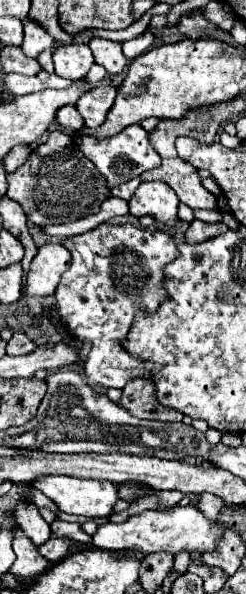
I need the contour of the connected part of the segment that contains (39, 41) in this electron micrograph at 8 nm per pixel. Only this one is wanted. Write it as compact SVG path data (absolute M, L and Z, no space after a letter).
M25 18L23 24L25 24L25 40L21 44L21 50L27 56L35 58L39 52L43 52L45 48L49 48L53 44L53 38L37 22L33 22L29 18Z

